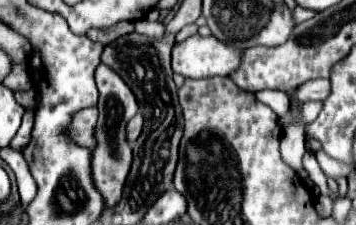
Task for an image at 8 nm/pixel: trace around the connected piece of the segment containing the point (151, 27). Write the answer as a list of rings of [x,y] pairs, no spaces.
[[[143,19],[143,21],[135,23],[135,31],[143,33],[147,37],[161,37],[163,31],[165,31],[165,27],[163,27],[161,21],[147,21],[147,19]]]

